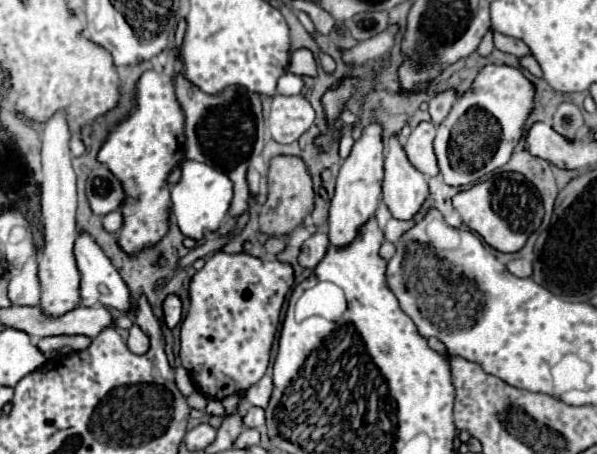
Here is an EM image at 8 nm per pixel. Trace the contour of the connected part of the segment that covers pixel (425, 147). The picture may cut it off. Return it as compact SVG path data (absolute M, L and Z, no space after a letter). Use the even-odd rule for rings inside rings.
M419 122L407 142L403 144L403 150L409 158L409 162L421 170L425 176L437 176L439 168L437 168L437 158L433 152L433 138L435 138L435 126L431 122Z

